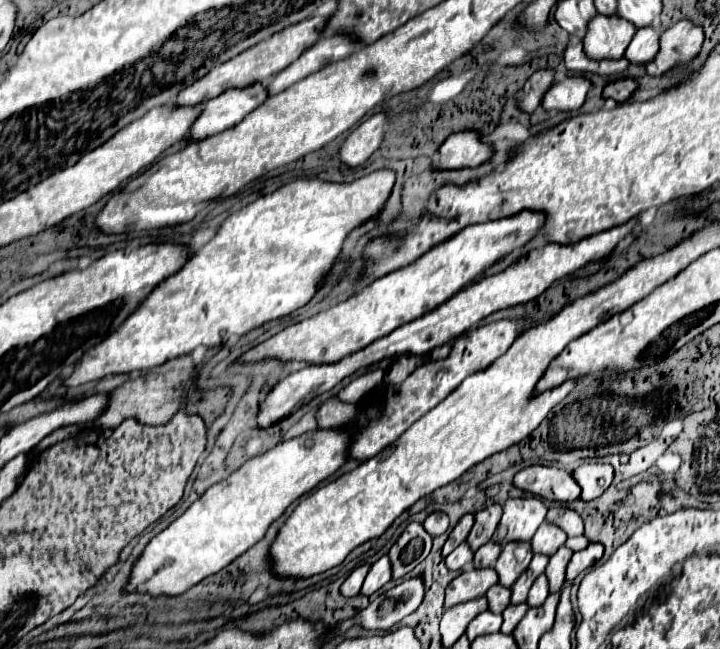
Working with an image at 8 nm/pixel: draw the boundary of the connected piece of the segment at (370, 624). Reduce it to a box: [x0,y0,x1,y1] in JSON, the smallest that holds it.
[358,578,424,630]

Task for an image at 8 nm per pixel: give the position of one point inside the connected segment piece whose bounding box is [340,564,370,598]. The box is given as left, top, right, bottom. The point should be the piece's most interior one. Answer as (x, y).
(352, 584)

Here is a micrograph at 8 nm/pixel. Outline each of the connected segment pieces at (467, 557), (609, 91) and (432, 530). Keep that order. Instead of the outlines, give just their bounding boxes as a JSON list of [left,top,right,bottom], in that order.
[[446,542,472,570],[602,78,638,102],[424,512,448,536]]

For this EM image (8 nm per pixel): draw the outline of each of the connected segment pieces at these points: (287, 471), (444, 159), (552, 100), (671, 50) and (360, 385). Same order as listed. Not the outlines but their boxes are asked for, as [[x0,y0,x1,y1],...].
[[124,430,352,598],[432,130,492,170],[542,76,590,112],[646,20,704,76],[338,368,384,404]]

